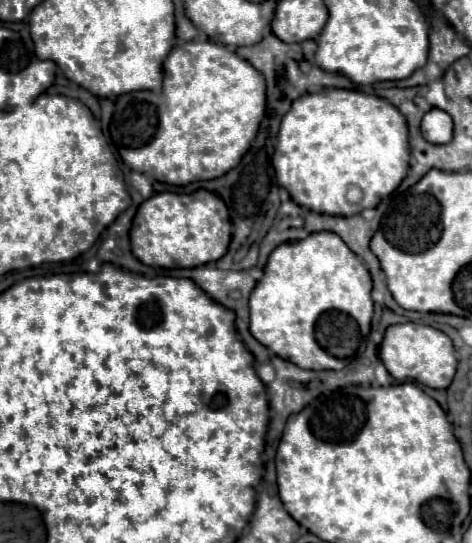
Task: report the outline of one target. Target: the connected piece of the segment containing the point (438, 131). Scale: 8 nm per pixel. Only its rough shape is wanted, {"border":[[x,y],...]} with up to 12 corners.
{"border":[[432,108],[420,130],[428,142],[452,140],[452,118]]}

